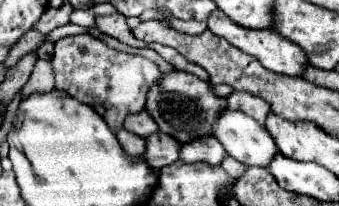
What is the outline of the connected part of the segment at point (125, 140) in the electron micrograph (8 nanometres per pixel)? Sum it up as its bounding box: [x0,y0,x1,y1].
[118,130,146,158]

